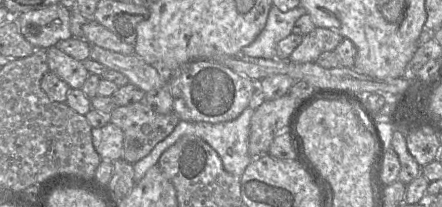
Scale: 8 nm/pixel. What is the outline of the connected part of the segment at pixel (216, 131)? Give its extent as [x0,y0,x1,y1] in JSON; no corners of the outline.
[134,81,264,184]

